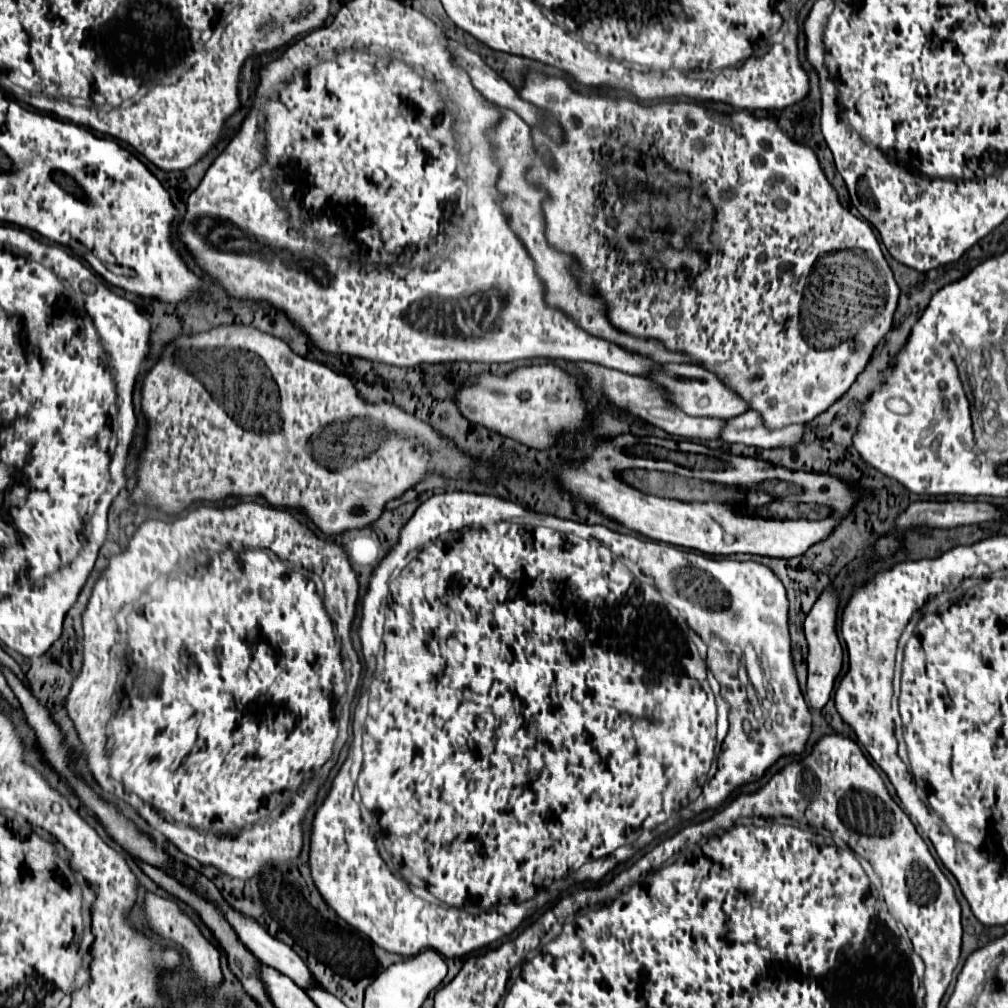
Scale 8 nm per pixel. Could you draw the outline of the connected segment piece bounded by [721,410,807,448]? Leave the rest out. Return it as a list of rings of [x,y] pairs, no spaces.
[[[749,410],[737,418],[727,420],[721,438],[725,442],[741,442],[745,446],[759,446],[759,448],[795,448],[805,436],[807,424],[785,426],[779,430],[767,430],[763,426],[763,418]]]

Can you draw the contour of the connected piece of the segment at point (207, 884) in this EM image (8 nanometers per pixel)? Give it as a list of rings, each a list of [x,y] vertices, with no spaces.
[[[197,874],[197,886],[199,888],[195,888],[199,894],[207,894],[209,898],[213,898],[213,900],[217,900],[219,902],[219,910],[225,914],[225,918],[229,920],[229,924],[233,926],[233,930],[237,932],[237,936],[239,936],[239,940],[265,964],[265,966],[271,966],[271,968],[275,968],[275,970],[279,970],[281,974],[285,974],[285,976],[289,976],[291,980],[295,980],[295,984],[299,986],[299,988],[303,988],[303,990],[307,990],[307,986],[311,986],[311,982],[315,982],[315,978],[313,978],[313,974],[311,974],[311,970],[307,968],[307,964],[295,954],[295,950],[291,950],[287,944],[283,944],[281,940],[277,940],[277,938],[271,938],[269,936],[269,932],[263,928],[263,926],[259,926],[253,918],[245,918],[245,916],[241,916],[237,910],[233,910],[225,900],[223,900],[223,896],[219,894],[219,890],[215,888],[215,884],[211,882],[211,880],[207,880],[205,876],[201,876],[201,874]]]

